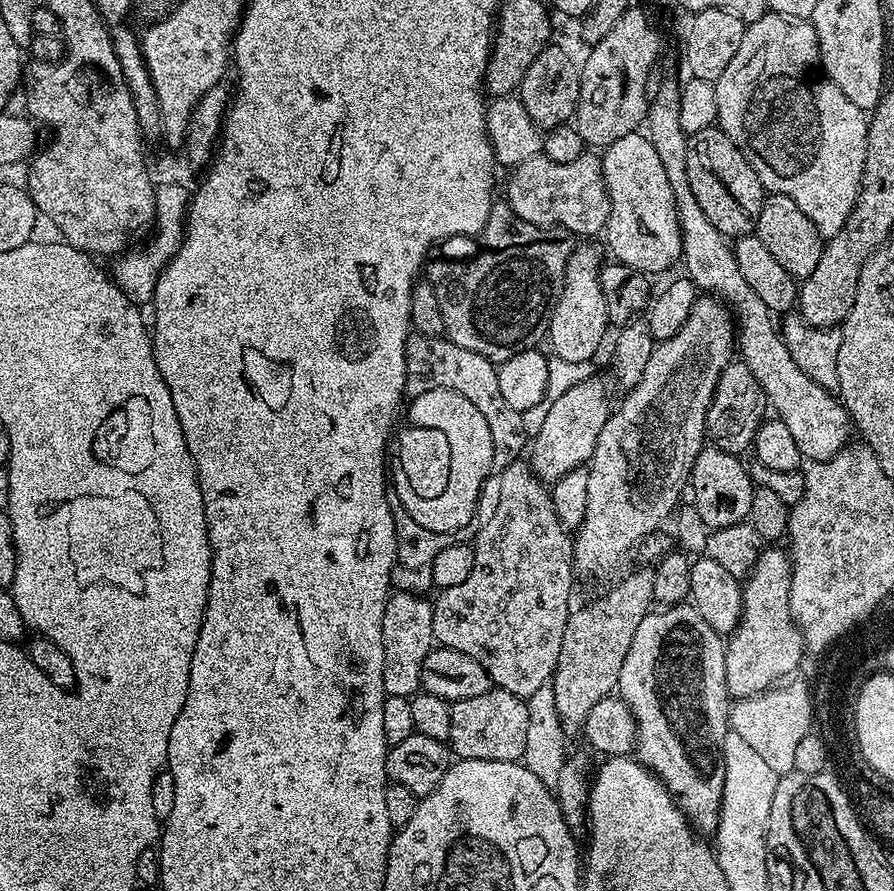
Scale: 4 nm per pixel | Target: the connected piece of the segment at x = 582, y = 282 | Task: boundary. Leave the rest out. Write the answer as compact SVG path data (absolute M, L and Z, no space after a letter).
M592 242L581 244L584 244L581 248L580 245L573 247L569 261L566 262L564 285L552 311L546 337L547 343L552 343L551 355L564 358L569 362L591 361L595 352L599 350L604 335L610 331L606 314L606 298L602 298L600 285L602 267L600 252Z

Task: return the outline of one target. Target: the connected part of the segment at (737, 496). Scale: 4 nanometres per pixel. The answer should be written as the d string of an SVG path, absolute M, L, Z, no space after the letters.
M705 446L700 449L692 467L690 500L709 530L734 526L747 521L754 485L752 475L749 474L745 461L742 461L740 456L732 456L720 448Z

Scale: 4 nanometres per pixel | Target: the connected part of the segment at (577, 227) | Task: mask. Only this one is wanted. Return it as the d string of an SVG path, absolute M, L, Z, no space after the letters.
M585 150L573 162L554 162L546 155L528 158L515 165L506 188L506 202L523 221L540 228L560 227L578 238L594 238L609 218L609 192L606 190L602 158Z

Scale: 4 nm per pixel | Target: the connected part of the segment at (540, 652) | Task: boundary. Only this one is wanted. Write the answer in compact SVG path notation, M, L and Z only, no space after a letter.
M523 459L516 460L510 466L499 469L498 475L500 475L500 481L496 484L496 509L492 512L492 517L485 522L480 528L480 533L477 534L476 540L474 539L474 570L470 570L470 578L466 578L466 582L462 582L459 586L450 586L449 588L443 589L439 593L440 597L435 597L432 605L432 613L434 614L434 640L437 645L445 648L453 648L458 650L462 654L470 654L470 658L474 658L474 662L479 662L484 669L488 671L488 677L492 680L493 685L498 688L504 688L510 694L521 698L527 698L534 694L534 690L545 687L551 681L552 674L556 670L556 663L558 662L558 654L562 650L562 634L566 630L566 622L570 615L570 607L568 603L572 600L572 576L574 577L574 540L570 535L569 529L562 526L562 522L558 522L558 514L554 514L554 502L552 501L552 493L549 485L545 481L540 480L535 474L530 471L529 465L525 463Z

